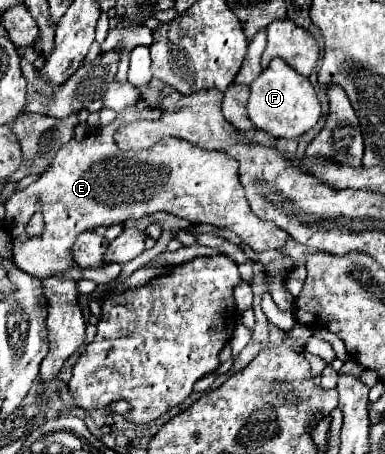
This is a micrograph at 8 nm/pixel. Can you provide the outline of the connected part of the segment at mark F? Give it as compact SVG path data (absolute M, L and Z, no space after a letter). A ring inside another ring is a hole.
M275 58L251 84L247 114L259 130L265 130L277 138L295 138L317 124L321 116L321 104L309 78L295 74L295 70L291 70L291 66L287 66L281 58Z

